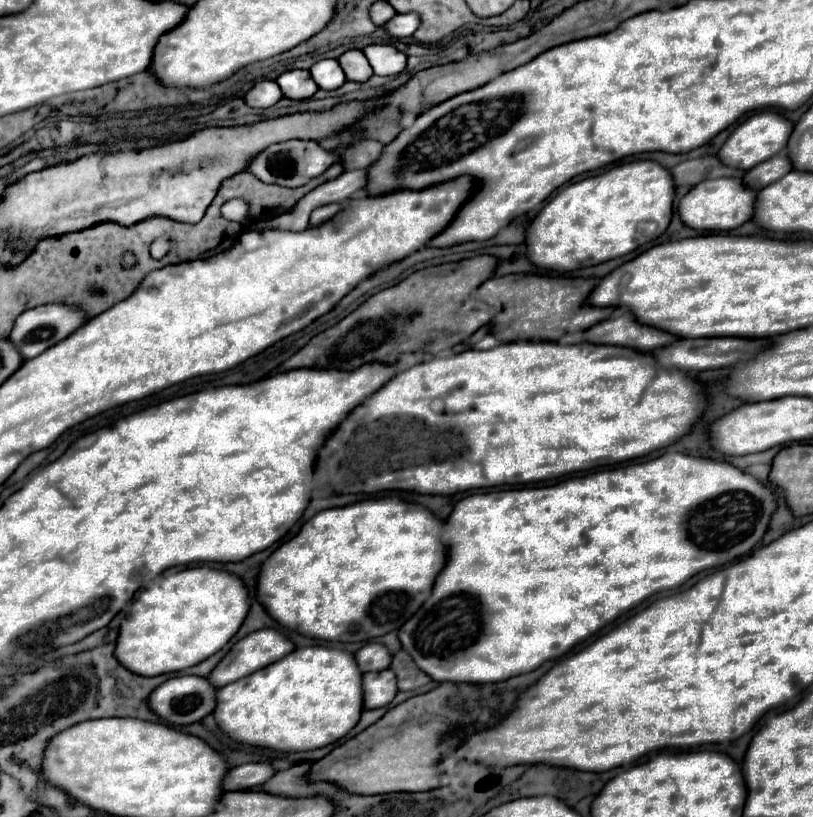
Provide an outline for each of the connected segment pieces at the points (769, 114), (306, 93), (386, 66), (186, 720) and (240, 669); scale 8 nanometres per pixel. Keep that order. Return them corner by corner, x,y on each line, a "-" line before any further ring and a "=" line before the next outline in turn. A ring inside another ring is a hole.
762,110
762,112
754,114
754,116
750,116
748,120
744,120
730,134
730,138
724,142
724,146
718,152
720,162
728,164
728,168
740,168
740,170
754,168
756,164
760,164
764,160
770,160
772,156
780,154
786,148
788,138
792,134
792,128
794,128
794,124
790,120
782,118
780,114
776,114
772,110
=
288,70
276,78
276,84
280,86
286,98
294,98
294,100
310,98
318,90
308,70
=
370,44
362,52
366,54
374,74
378,76
400,74
406,66
406,54
402,54
400,50
396,50
390,44
=
176,676
148,696
148,706
168,724
188,726
216,708
216,688
202,676
=
266,628
266,630
252,632
230,648
230,652
210,672
208,680
212,680
216,688
222,688
224,684
240,680
284,658
292,650
294,650
294,644
278,630

